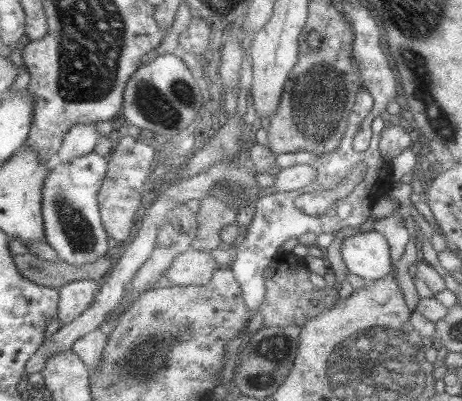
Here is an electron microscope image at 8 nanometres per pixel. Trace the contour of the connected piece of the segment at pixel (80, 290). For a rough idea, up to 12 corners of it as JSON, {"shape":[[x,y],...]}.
{"shape":[[99,280],[61,288],[63,326],[79,319],[99,294]]}

